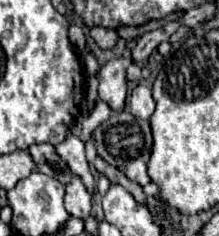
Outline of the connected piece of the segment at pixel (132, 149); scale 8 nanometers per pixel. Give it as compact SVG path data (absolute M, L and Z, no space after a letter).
M124 110L112 112L110 118L94 130L92 138L96 142L98 154L106 162L110 162L118 170L122 170L130 180L138 182L140 186L150 184L150 176L148 176L146 168L148 168L148 160L152 154L152 130L150 130L150 124L146 120L134 118L130 112L124 112Z

